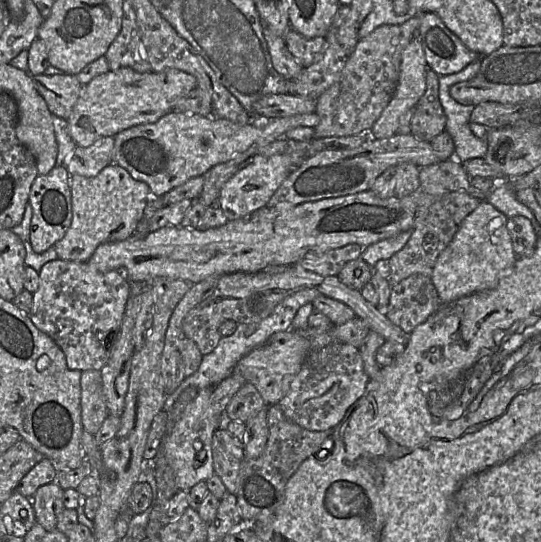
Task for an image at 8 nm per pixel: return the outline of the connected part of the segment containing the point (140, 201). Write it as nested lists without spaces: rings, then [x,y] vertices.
[[[113,162],[91,178],[71,175],[70,189],[72,221],[54,248],[59,259],[76,262],[87,262],[102,243],[123,241],[131,237],[152,197],[145,182],[135,180],[126,169]]]

